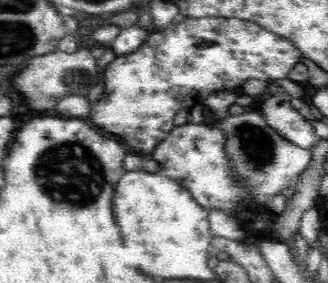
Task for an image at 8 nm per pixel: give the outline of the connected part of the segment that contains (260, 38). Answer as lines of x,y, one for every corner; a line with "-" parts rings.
188,18
177,24
170,23
164,29
155,30
155,32
151,33
149,38
145,40
145,43
138,50
125,54
125,56
109,57
109,64
103,68
102,75
104,93
96,103
92,104
91,112
89,112
89,121
104,134
113,136
120,142
123,142
126,147
129,148
130,152
149,156
153,154
153,150
157,148
157,144
165,140
169,132
171,132
171,129
174,127
173,118
177,116
179,110
183,110
183,108
190,110
195,105
203,106
204,100
209,94
217,90
235,90
235,88
242,88
247,80
263,80
265,84
268,84
270,80
283,80
283,78
287,78
289,72
293,70
293,66
301,62
301,55
302,53
287,38
283,38
270,30
261,28
261,26
254,22
242,21
239,18

